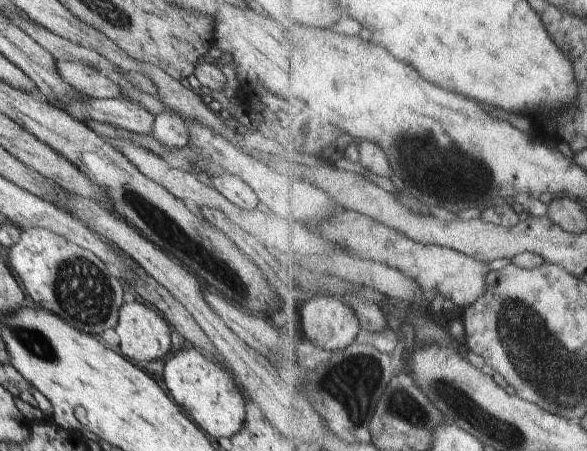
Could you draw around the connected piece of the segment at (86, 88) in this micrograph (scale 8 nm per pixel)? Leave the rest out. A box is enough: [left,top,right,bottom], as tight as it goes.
[55,60,127,100]

